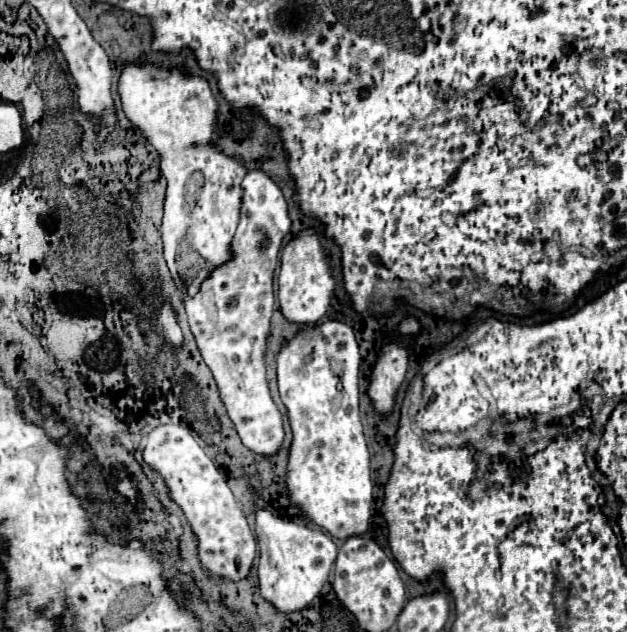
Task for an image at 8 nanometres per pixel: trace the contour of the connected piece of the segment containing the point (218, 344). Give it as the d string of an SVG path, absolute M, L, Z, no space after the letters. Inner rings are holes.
M261 169L249 171L249 175L243 179L241 185L245 193L243 193L241 221L239 221L239 227L233 239L233 249L231 249L233 259L229 259L225 265L215 269L213 275L201 285L201 291L193 299L185 295L185 311L189 317L191 333L197 341L199 353L205 365L213 373L213 379L219 387L219 397L243 445L261 457L275 457L285 439L285 429L283 429L283 415L269 393L265 353L267 353L267 337L269 337L269 325L271 325L271 315L275 305L273 273L277 269L277 257L279 257L283 237L291 229L291 219L289 219L289 205L283 197L281 187L265 171Z

